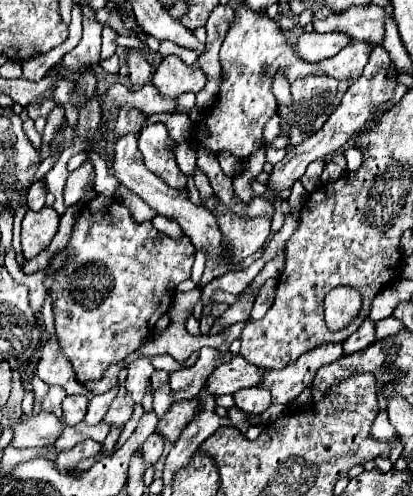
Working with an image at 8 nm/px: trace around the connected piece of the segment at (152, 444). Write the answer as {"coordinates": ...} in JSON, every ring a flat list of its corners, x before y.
{"coordinates":[[151,434,145,442,143,442,143,446,139,448,141,452,141,456,143,456,143,460,145,460,145,468,151,468,157,460,159,460,159,456,161,456,161,452,163,452,163,446,165,446,165,440,161,438,161,436,157,436,157,434]]}

